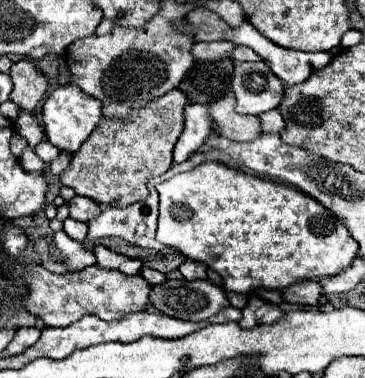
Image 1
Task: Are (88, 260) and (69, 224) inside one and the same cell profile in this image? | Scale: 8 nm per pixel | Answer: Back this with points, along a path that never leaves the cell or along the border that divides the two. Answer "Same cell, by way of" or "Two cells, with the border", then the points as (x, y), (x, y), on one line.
Two cells, with the border (63, 230), (67, 233), (67, 236), (69, 236), (69, 238), (85, 243)

